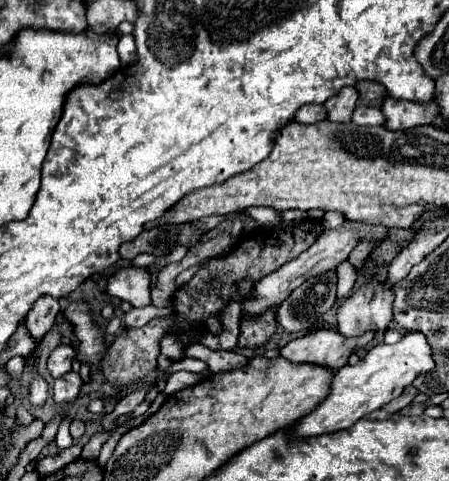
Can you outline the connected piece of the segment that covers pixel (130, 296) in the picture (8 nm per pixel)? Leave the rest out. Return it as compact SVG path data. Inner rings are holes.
M120 267L108 279L106 291L112 297L132 303L134 307L150 305L150 273L148 267Z

